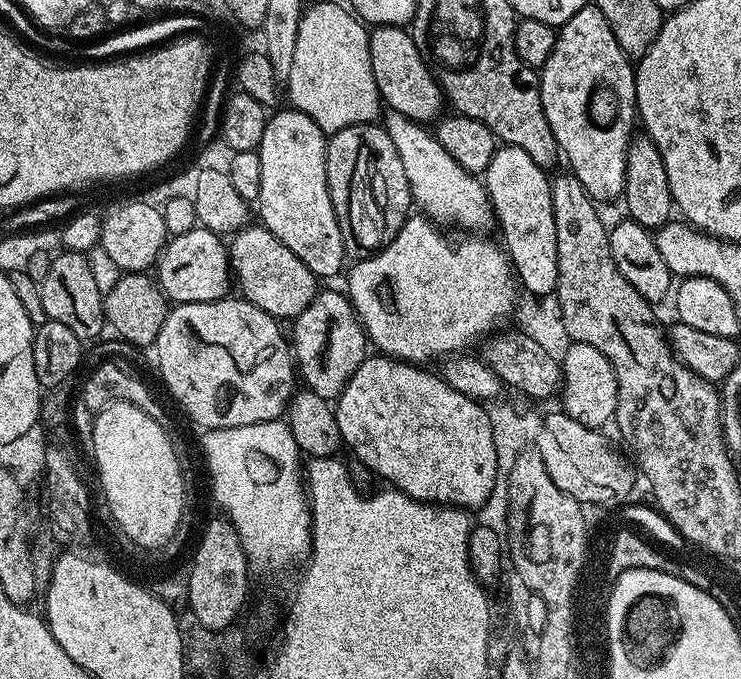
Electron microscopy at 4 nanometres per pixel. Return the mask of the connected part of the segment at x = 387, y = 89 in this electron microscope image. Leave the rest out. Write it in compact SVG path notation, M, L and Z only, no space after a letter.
M382 24L373 27L368 38L370 66L381 101L421 125L427 125L428 120L435 121L441 115L439 112L446 108L446 97L424 53L418 50L411 31L394 24Z

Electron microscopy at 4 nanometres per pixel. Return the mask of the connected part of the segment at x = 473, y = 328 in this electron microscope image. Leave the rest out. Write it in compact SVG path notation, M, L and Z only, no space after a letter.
M409 215L402 230L398 230L387 246L372 253L367 260L356 260L353 268L347 269L346 295L364 326L365 336L373 349L393 360L424 366L429 363L427 360L463 353L471 349L468 348L471 344L479 345L485 337L495 333L517 307L518 286L512 266L507 252L497 241L495 244L492 240L483 240L480 234L464 234L461 240L447 240L439 230L428 216Z

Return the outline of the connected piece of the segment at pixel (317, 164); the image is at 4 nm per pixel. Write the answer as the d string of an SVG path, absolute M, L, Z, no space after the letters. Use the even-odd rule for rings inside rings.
M280 111L269 115L266 134L262 134L258 149L262 162L259 223L268 228L282 246L298 254L317 278L336 276L340 267L341 272L345 267L346 253L326 182L326 134L306 113Z

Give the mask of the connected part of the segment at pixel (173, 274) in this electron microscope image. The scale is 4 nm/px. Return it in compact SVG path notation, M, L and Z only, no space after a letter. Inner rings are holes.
M204 227L186 230L186 234L173 236L164 245L164 250L154 265L154 276L173 305L225 299L229 295L228 287L231 289L234 284L228 244Z

